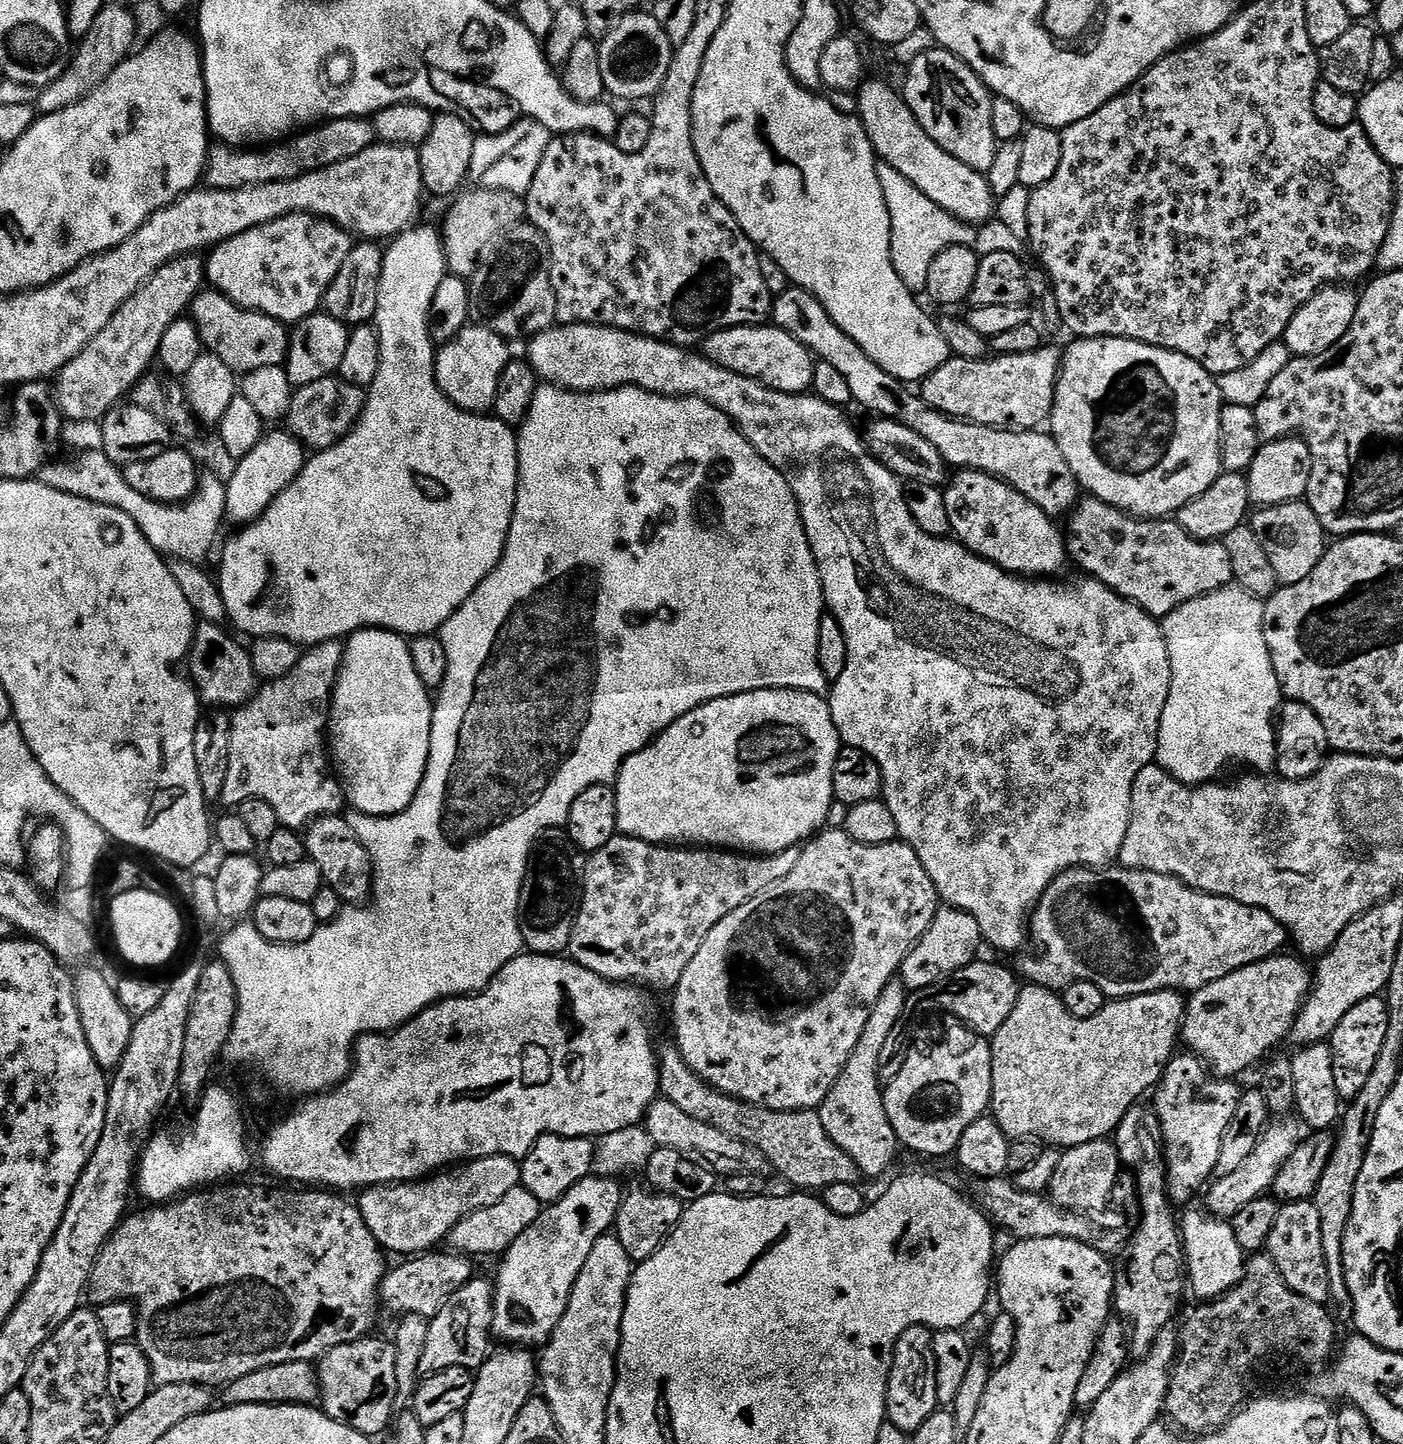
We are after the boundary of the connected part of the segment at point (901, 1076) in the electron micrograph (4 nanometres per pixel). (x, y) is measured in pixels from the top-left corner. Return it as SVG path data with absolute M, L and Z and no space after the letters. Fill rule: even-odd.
M952 1022L952 1025L937 1038L933 1044L928 1044L925 1048L907 1049L908 1057L902 1066L902 1070L898 1070L898 1078L894 1078L884 1088L884 1101L886 1102L886 1114L890 1118L890 1126L894 1126L897 1141L901 1145L904 1144L912 1152L917 1152L920 1156L948 1156L951 1157L956 1151L958 1141L962 1139L962 1134L966 1131L966 1126L978 1122L978 1118L982 1118L989 1111L992 1103L992 1045L983 1036L973 1032L971 1027L965 1026L959 1022Z

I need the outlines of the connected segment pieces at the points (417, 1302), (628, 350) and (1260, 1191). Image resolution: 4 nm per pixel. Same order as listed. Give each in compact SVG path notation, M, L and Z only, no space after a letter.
M432 1250L427 1254L416 1254L411 1258L405 1259L404 1264L400 1264L396 1269L385 1271L384 1280L380 1283L380 1303L385 1309L388 1308L395 1314L400 1316L423 1316L431 1318L438 1314L438 1310L442 1310L442 1306L446 1301L458 1290L462 1290L462 1286L469 1284L474 1279L472 1272L473 1261L463 1254L457 1254L451 1250Z
M560 324L559 326L547 328L544 332L538 333L537 336L531 337L527 344L526 359L535 370L537 377L543 383L555 384L558 388L568 388L571 392L605 392L611 388L627 386L641 388L659 396L697 396L706 402L710 402L715 408L722 410L722 414L730 417L736 429L752 443L754 450L758 450L758 454L762 454L762 458L766 458L766 462L770 462L770 466L774 466L774 470L778 470L786 478L786 482L796 499L796 505L800 507L800 521L806 530L810 550L814 554L816 565L820 571L820 581L822 582L824 603L827 611L834 618L838 618L838 626L842 626L842 634L846 634L846 670L842 670L842 678L838 678L831 685L830 695L827 697L834 718L834 726L838 730L841 741L847 747L862 750L866 754L870 754L870 758L874 758L874 762L878 762L884 779L882 799L886 806L890 806L890 814L894 814L897 837L908 844L914 850L914 854L918 854L922 866L926 866L926 874L930 874L930 882L934 882L934 886L938 890L941 901L945 905L960 908L963 912L970 913L974 918L974 922L978 922L978 930L987 943L989 940L1000 952L1017 951L1016 953L1019 953L1021 951L1019 948L1026 944L1026 937L1030 932L1030 917L1033 915L1036 905L1044 897L1045 890L1063 872L1069 872L1072 868L1102 869L1115 865L1119 861L1122 842L1126 842L1126 830L1130 826L1130 798L1134 790L1134 778L1138 778L1138 774L1142 774L1142 770L1147 764L1155 761L1156 751L1158 750L1158 726L1162 722L1162 710L1166 710L1166 698L1170 698L1170 682L1172 681L1170 654L1166 646L1161 621L1157 617L1146 614L1137 604L1122 598L1117 592L1106 587L1102 581L1094 580L1087 574L1081 575L1081 580L1060 581L1060 578L1025 578L1017 576L1014 572L1002 570L998 565L991 564L990 561L984 560L980 556L975 556L969 548L964 547L955 539L926 534L926 530L922 530L922 526L918 526L918 522L914 522L914 514L910 514L910 510L906 506L904 484L900 477L895 476L890 470L886 470L886 466L882 466L882 462L875 460L871 452L868 451L868 446L864 443L858 428L856 432L855 426L848 421L847 411L844 408L835 408L830 402L821 400L815 394L791 396L790 394L775 392L759 384L757 380L739 376L714 362L710 362L699 351L689 350L687 347L678 344L668 344L664 340L653 340L651 336L639 336L636 332L623 332L617 328L604 328L600 324Z
M1288 1118L1283 1122L1269 1123L1268 1127L1264 1129L1258 1146L1254 1146L1250 1158L1246 1158L1246 1162L1241 1168L1234 1170L1234 1174L1226 1174L1211 1181L1206 1192L1206 1197L1208 1196L1207 1211L1211 1212L1213 1216L1231 1218L1234 1214L1238 1214L1238 1210L1242 1210L1242 1206L1265 1195L1271 1189L1273 1181L1276 1180L1278 1170L1282 1170L1286 1158L1290 1158L1290 1154L1294 1154L1294 1150L1298 1150L1300 1144L1303 1144L1309 1135L1309 1129L1299 1118Z

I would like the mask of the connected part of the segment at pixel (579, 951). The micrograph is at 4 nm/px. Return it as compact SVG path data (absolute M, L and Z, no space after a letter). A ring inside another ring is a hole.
M617 834L602 846L602 850L588 856L580 913L574 922L567 955L577 964L586 966L586 970L594 970L594 974L615 980L617 984L675 990L682 974L686 974L686 966L690 966L702 942L706 942L706 934L710 934L726 914L734 914L738 906L746 906L750 898L782 882L782 878L794 870L799 858L799 847L765 856L709 850L704 846L651 844L633 836Z

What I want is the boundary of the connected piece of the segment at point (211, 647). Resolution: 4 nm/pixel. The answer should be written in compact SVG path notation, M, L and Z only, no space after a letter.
M199 621L186 661L187 679L191 680L200 693L201 705L213 704L216 710L241 708L243 704L250 703L258 691L258 677L248 648L240 645L226 629L224 624Z

